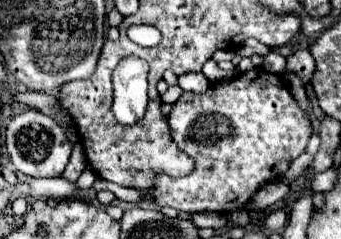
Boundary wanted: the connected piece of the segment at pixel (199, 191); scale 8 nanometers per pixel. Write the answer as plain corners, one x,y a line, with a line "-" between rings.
241,73
235,81
215,83
207,93
183,93
169,113
171,135
181,151
195,159
195,169
185,179
173,179
167,175
157,177
155,187
149,191
159,207
175,207
187,215
201,211
229,213
245,207
251,197
267,183
277,181
287,173
293,159
297,159
311,135
311,121
303,115
297,101
283,85
283,79
273,73

